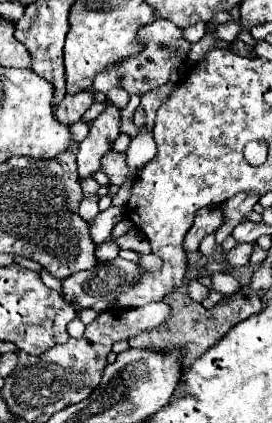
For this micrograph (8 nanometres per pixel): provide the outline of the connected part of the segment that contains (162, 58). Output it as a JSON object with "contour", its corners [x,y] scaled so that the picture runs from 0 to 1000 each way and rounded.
{"contour":[[[574,45],[507,69],[507,92],[522,102],[522,121],[507,130],[478,130],[471,139],[456,139],[456,149],[419,149],[419,154],[390,158],[390,168],[353,177],[353,187],[346,187],[353,215],[397,220],[412,206],[449,206],[478,225],[529,225],[529,220],[618,196],[625,177],[691,144],[699,102],[669,87],[669,69],[647,64],[640,54]]]}

